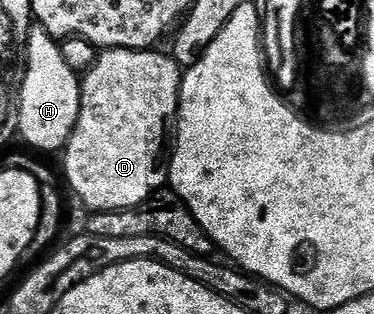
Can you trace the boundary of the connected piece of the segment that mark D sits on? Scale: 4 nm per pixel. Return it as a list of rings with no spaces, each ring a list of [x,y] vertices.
[[[121,47],[104,49],[99,52],[96,64],[82,75],[80,84],[80,112],[78,121],[74,125],[72,135],[68,139],[68,146],[63,148],[64,155],[64,175],[68,178],[68,183],[72,186],[72,195],[84,202],[89,212],[117,211],[118,209],[130,209],[138,207],[142,201],[146,201],[156,191],[161,190],[170,179],[170,163],[166,158],[166,148],[170,143],[170,125],[175,124],[176,116],[180,110],[180,80],[182,78],[182,68],[171,54],[159,55],[159,50],[149,49],[147,51],[127,51]]]

